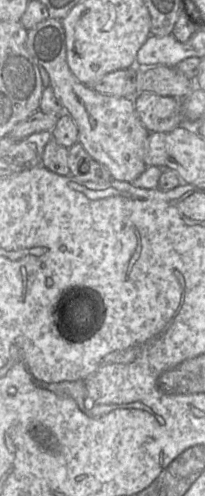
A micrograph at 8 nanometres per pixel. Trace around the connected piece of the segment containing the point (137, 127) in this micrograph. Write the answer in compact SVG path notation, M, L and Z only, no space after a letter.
M49 17L27 30L27 33L26 50L37 64L47 71L50 78L49 85L63 105L64 112L72 117L78 127L79 143L94 160L108 169L112 179L126 182L135 180L147 168L144 155L150 132L137 115L134 99L101 94L77 80L66 61L66 36L61 20Z

